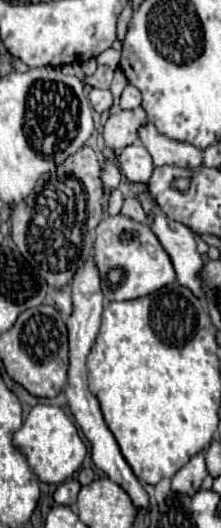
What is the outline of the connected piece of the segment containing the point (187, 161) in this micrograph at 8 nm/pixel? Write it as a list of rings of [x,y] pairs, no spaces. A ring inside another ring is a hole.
[[[145,124],[139,128],[139,140],[149,150],[155,166],[171,164],[171,166],[181,166],[181,168],[189,168],[189,170],[197,170],[201,166],[199,148],[185,144],[185,142],[171,140],[167,136],[159,134],[157,128],[151,124]]]

